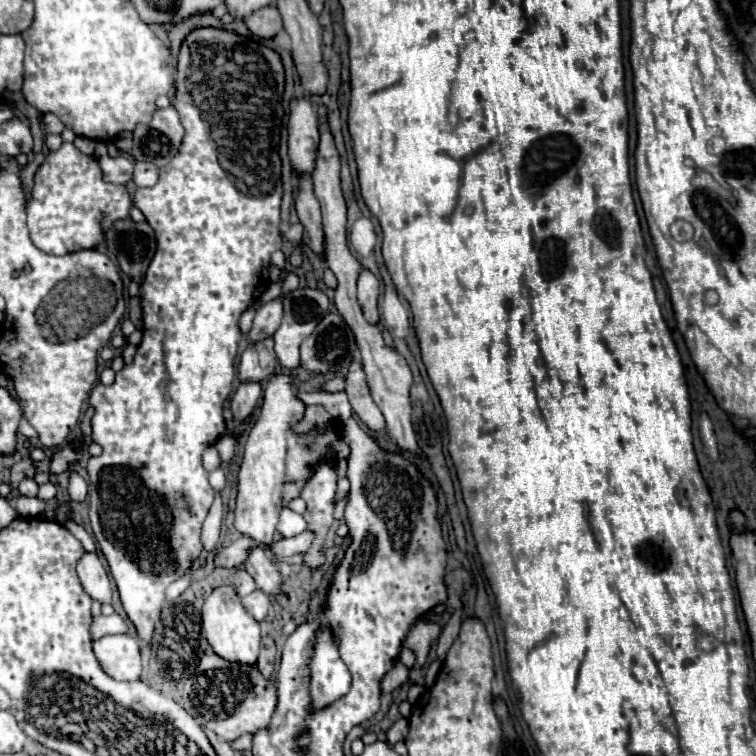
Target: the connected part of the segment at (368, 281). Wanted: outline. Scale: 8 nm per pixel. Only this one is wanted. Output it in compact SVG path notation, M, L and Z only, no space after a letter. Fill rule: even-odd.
M361 270L359 278L357 278L357 296L359 296L359 304L363 308L365 318L371 324L379 322L379 312L377 312L377 296L379 296L379 282L373 276L373 272L369 270Z

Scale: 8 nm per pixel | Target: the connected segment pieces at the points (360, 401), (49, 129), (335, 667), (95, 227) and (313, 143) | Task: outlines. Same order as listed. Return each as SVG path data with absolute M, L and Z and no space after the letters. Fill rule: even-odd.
M351 364L351 368L349 368L349 374L345 378L345 392L349 396L349 402L355 410L355 414L361 418L363 424L367 424L373 430L385 428L383 414L369 394L369 386L365 382L365 374L359 364Z
M43 114L41 116L41 124L43 124L45 134L61 134L65 130L63 122L55 114Z
M327 630L319 632L315 654L311 660L313 704L317 708L323 708L325 704L331 704L333 700L349 692L349 686L351 686L351 676L339 658L337 642Z
M63 144L59 150L49 152L39 166L35 180L33 180L33 190L31 190L31 200L27 204L27 228L31 242L43 250L45 254L53 256L63 256L63 254L73 254L85 248L95 248L101 242L105 242L105 234L113 228L117 220L127 220L129 210L133 208L133 200L123 184L111 184L103 180L103 170L95 156L83 154L79 148L73 144Z
M307 98L291 102L289 116L289 158L295 174L311 174L319 146L319 114Z

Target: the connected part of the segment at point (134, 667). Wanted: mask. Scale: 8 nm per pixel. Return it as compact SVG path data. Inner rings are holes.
M129 634L103 636L93 642L93 652L113 680L139 680L143 662L137 638Z

